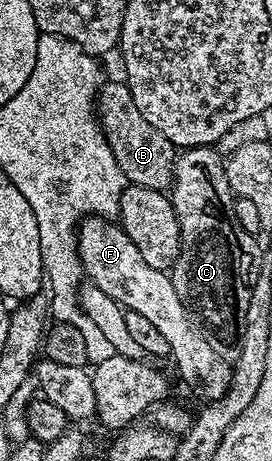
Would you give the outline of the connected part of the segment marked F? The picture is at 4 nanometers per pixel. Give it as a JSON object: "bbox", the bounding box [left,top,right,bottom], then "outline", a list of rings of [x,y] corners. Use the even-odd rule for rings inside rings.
{"bbox":[77,215,232,402],"outline":[[[87,215],[78,222],[77,248],[79,264],[86,273],[86,279],[103,292],[103,296],[108,302],[120,301],[124,310],[132,309],[137,311],[137,315],[145,315],[145,319],[149,319],[153,323],[153,327],[157,327],[157,331],[161,331],[161,335],[165,335],[165,343],[169,343],[171,352],[170,360],[175,361],[176,367],[179,368],[180,379],[200,397],[200,402],[219,400],[226,393],[230,384],[232,366],[224,357],[217,355],[217,351],[213,351],[213,347],[209,347],[209,343],[205,343],[205,335],[201,335],[191,314],[181,303],[170,276],[157,267],[149,267],[149,263],[145,263],[145,259],[141,259],[141,251],[137,251],[137,247],[133,247],[133,239],[129,239],[129,235],[123,230],[122,225],[103,215]]]}

